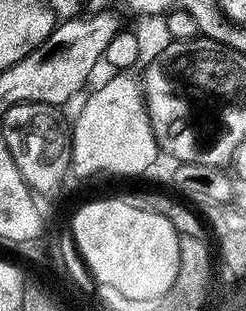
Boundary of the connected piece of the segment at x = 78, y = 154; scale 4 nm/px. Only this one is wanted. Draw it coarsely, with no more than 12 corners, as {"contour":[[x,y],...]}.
{"contour":[[113,74],[73,128],[71,172],[137,176],[159,157],[133,74]]}

